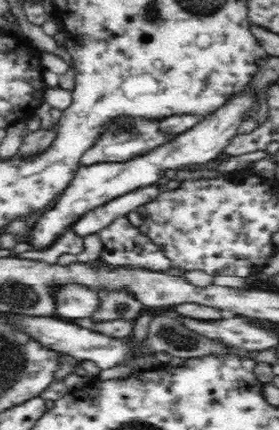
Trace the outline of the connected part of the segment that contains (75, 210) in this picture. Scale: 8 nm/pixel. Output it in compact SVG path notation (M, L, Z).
M247 83L240 91L232 94L217 110L202 117L201 122L179 134L165 146L159 146L154 151L143 156L137 156L125 162L101 162L97 164L81 165L71 180L69 186L55 202L55 206L37 218L33 227L29 227L29 244L35 246L37 252L49 250L67 230L71 230L81 218L85 218L93 210L104 206L118 196L127 194L142 186L157 184L157 178L164 176L169 169L180 168L181 165L204 163L223 154L231 139L238 135L239 126L245 114L257 102L257 93L253 84Z

